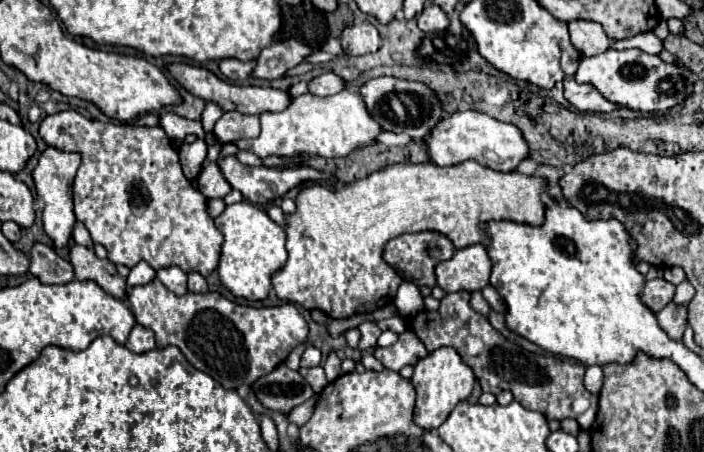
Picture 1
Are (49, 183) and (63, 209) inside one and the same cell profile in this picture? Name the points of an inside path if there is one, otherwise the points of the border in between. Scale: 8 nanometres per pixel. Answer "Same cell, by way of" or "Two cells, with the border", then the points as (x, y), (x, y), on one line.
Same cell, by way of (56, 196)

